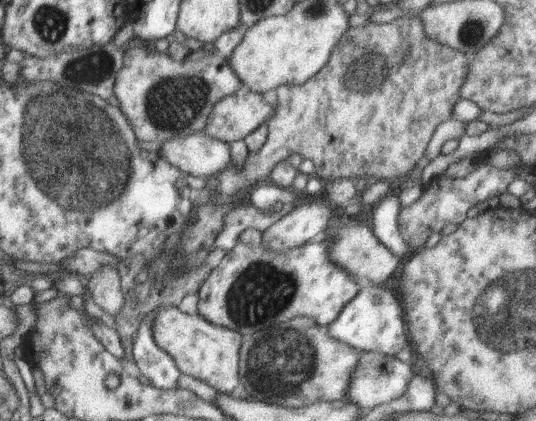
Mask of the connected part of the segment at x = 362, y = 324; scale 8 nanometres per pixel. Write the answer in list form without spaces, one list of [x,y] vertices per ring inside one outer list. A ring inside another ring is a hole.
[[[377,284],[358,291],[356,298],[348,302],[338,318],[328,325],[328,334],[352,346],[359,353],[375,352],[394,356],[402,348],[408,348],[407,324],[404,321],[404,307],[401,300],[394,296],[394,292]]]

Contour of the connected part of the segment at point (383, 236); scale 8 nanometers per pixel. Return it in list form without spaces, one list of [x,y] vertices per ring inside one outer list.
[[[388,193],[373,206],[372,228],[374,236],[390,254],[404,259],[410,256],[412,251],[398,232],[398,216],[401,207],[398,196]]]

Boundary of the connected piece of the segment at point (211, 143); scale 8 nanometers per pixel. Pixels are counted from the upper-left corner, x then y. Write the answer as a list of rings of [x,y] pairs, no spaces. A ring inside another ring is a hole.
[[[204,131],[164,140],[158,154],[180,172],[205,180],[233,163],[230,145],[206,136]]]

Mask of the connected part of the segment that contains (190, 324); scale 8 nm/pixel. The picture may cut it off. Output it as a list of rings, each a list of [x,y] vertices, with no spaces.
[[[159,307],[151,317],[154,320],[152,324],[154,342],[174,358],[176,368],[182,375],[206,382],[210,388],[220,393],[231,393],[240,384],[238,362],[240,362],[240,346],[244,338],[241,334],[229,328],[216,326],[197,314],[180,312],[178,307]]]

